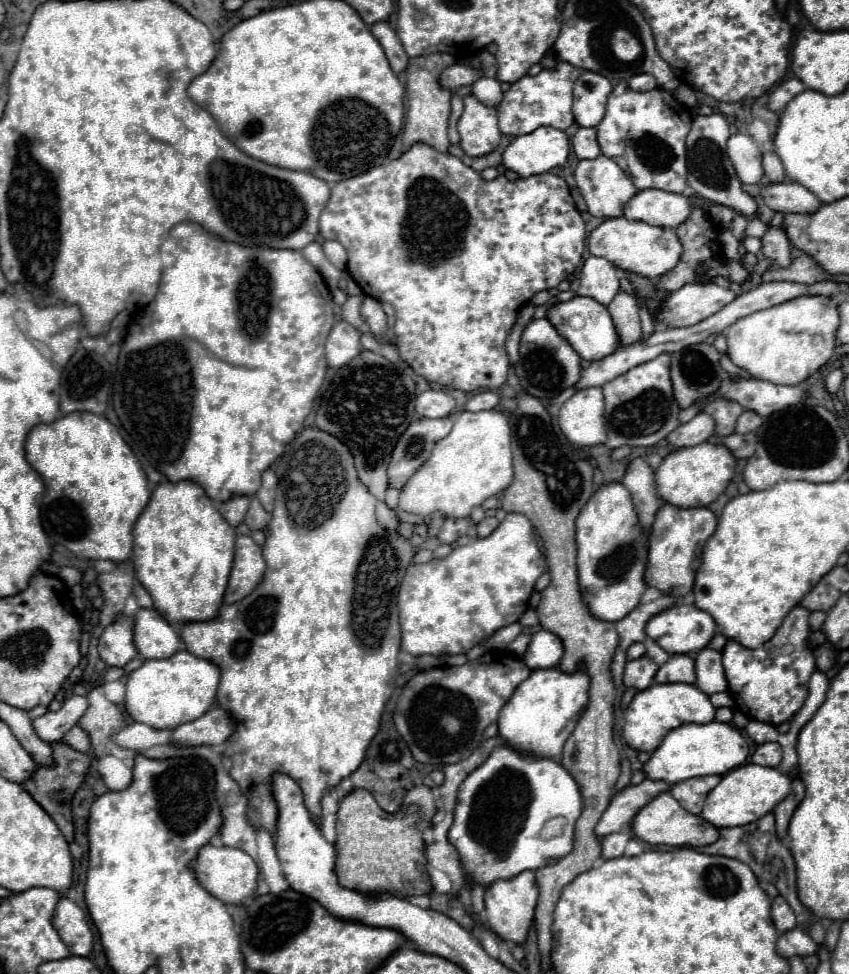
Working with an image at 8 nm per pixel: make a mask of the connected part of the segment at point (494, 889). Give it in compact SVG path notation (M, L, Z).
M524 871L516 875L514 879L508 881L494 881L486 889L486 913L484 917L488 919L488 927L504 941L512 941L516 945L524 945L528 931L534 923L534 909L538 901L538 889L536 889L536 879L534 871Z

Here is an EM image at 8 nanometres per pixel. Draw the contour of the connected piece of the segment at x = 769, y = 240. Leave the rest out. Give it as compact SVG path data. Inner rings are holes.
M768 227L768 231L762 237L762 253L766 259L772 259L780 267L790 267L792 263L792 251L790 243L782 229Z

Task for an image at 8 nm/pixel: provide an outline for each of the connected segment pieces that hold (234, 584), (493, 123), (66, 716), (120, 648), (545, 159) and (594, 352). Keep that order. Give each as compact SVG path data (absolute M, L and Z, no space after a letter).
M250 537L236 539L236 561L230 573L228 589L224 595L224 603L232 605L250 595L264 579L266 563L262 557L262 549Z
M464 97L464 113L458 121L460 147L468 157L490 153L500 143L498 117L494 107L486 107L476 97Z
M72 695L70 699L66 699L66 701L62 703L62 709L60 709L60 711L56 711L56 713L48 711L46 715L34 719L32 725L34 725L36 735L38 735L42 741L46 741L46 743L56 743L56 741L60 741L60 737L64 737L64 733L78 723L78 719L80 719L82 713L86 711L86 707L88 707L86 697L82 697L82 695Z
M122 617L108 625L98 641L100 659L108 667L124 667L136 657L136 647L132 643L132 621Z
M538 127L528 135L516 137L502 153L502 165L520 177L540 175L568 161L570 145L564 131Z
M574 297L564 303L556 303L548 309L548 321L554 329L580 353L586 361L596 361L612 355L618 349L618 333L612 325L612 317L604 305L594 301L592 297Z

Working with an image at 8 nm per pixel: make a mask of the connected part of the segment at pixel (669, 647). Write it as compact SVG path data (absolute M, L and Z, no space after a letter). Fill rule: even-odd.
M674 605L646 625L646 635L670 655L702 651L716 633L714 619L694 605Z

